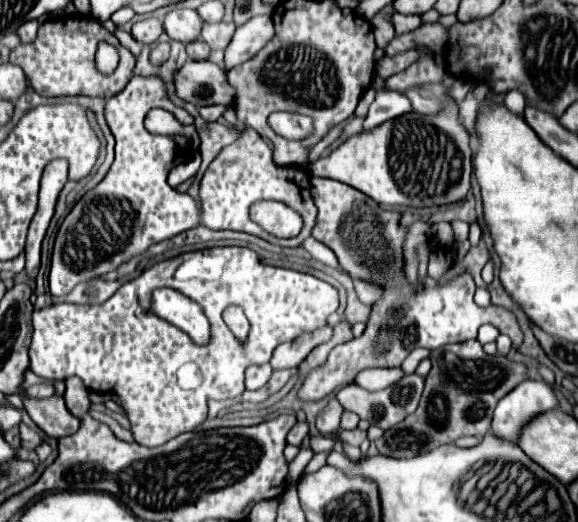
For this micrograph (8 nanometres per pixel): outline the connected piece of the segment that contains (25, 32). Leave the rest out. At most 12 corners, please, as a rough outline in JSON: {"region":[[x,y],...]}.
{"region":[[38,20],[24,22],[18,28],[22,42],[32,42],[36,38]]}

